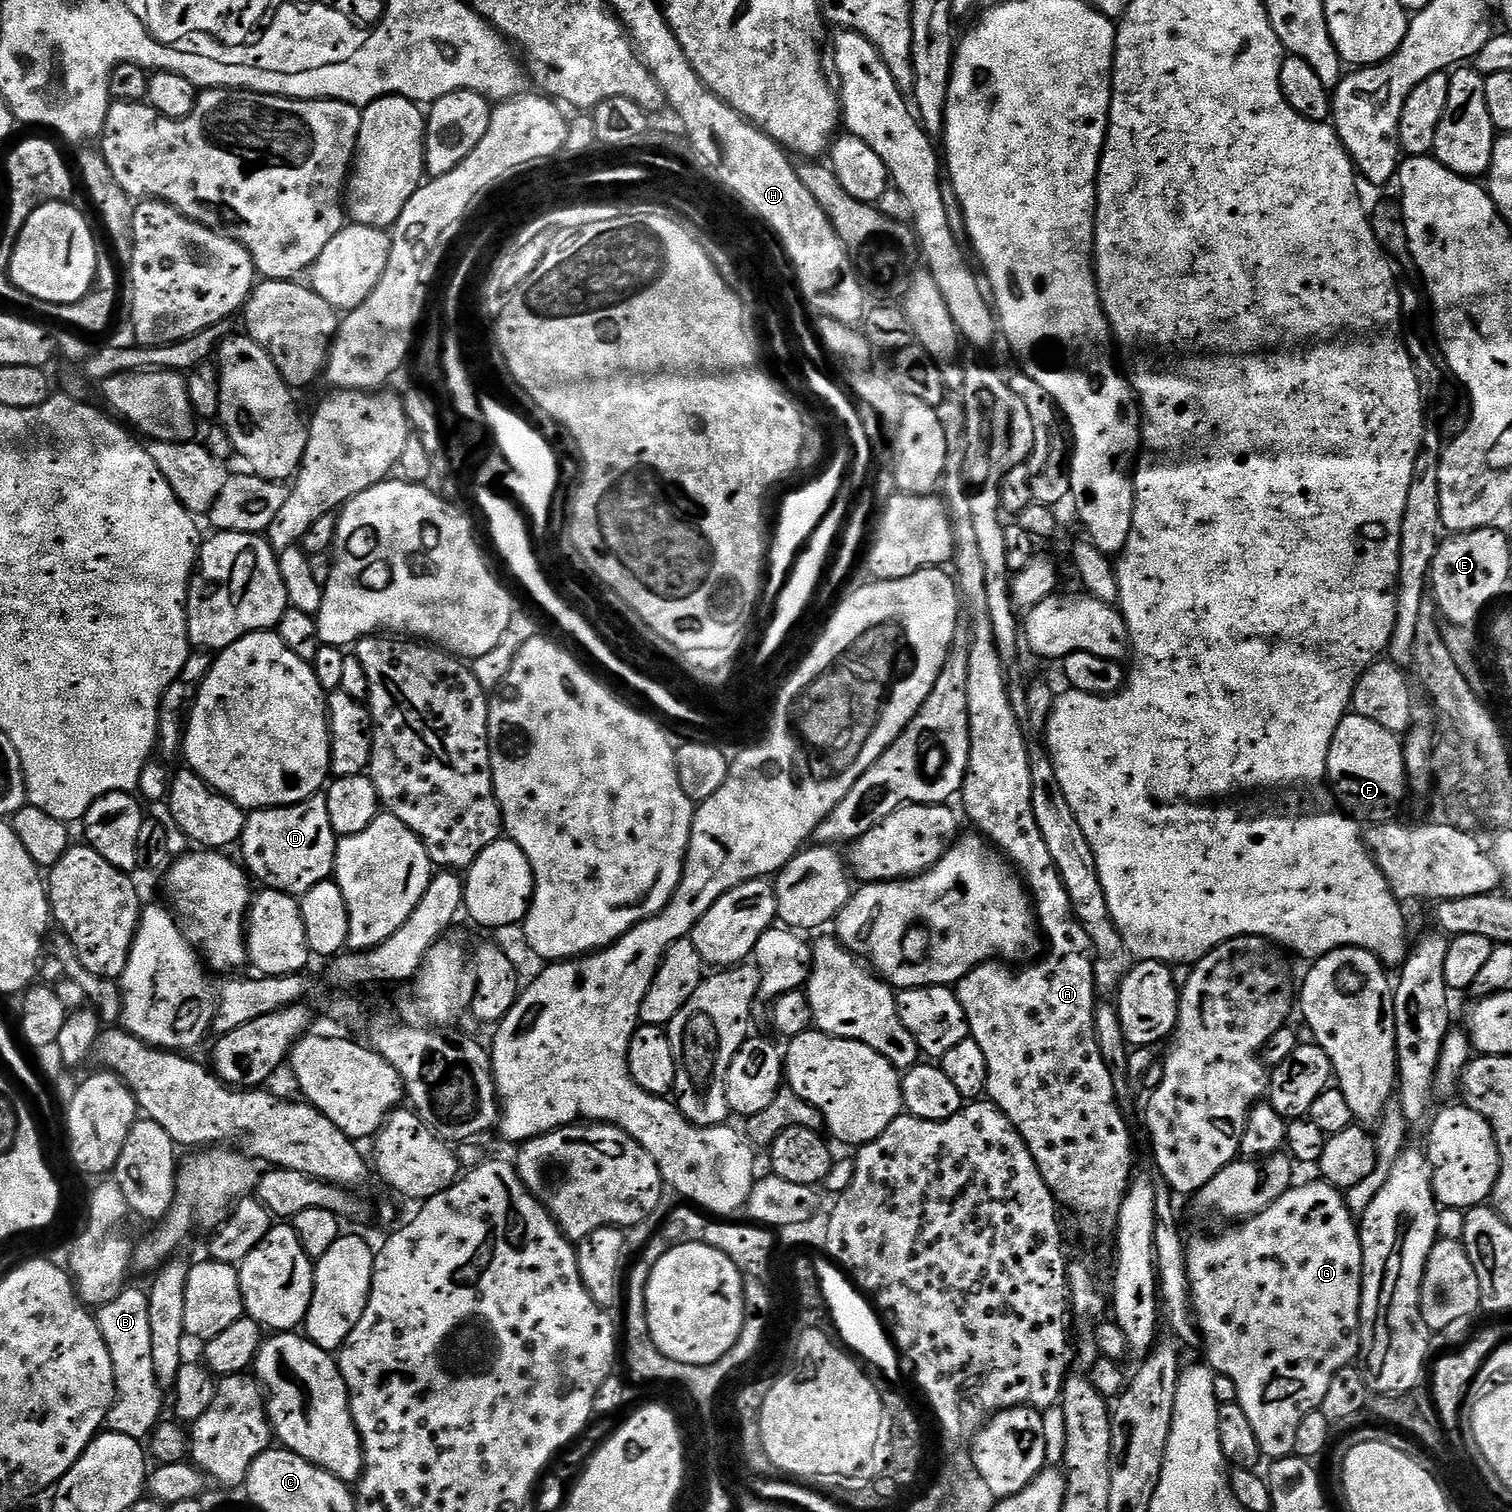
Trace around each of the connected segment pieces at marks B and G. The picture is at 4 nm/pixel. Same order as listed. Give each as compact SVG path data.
M127 1287L116 1299L101 1307L96 1317L114 1365L115 1400L108 1411L105 1427L107 1431L143 1441L159 1425L164 1404L164 1390L157 1382L151 1357L148 1295L142 1288Z
M1316 1178L1313 1184L1299 1184L1289 1188L1286 1194L1282 1194L1282 1198L1275 1200L1266 1210L1233 1227L1236 1228L1233 1232L1212 1237L1196 1236L1186 1244L1191 1305L1202 1341L1203 1359L1213 1372L1234 1378L1234 1386L1238 1386L1238 1403L1242 1410L1246 1410L1246 1418L1250 1418L1250 1426L1258 1438L1261 1457L1269 1461L1281 1460L1284 1456L1295 1453L1298 1426L1302 1426L1302 1418L1323 1405L1326 1390L1330 1390L1330 1382L1334 1382L1338 1370L1355 1365L1360 1354L1360 1299L1364 1267L1360 1230L1357 1221L1352 1221L1354 1212L1349 1207L1345 1193L1339 1188L1333 1188L1323 1179Z

